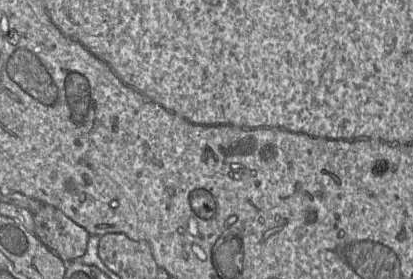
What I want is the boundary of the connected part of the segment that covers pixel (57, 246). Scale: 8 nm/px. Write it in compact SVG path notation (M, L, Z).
M43 204L33 215L34 234L65 263L80 260L90 234L58 208Z

